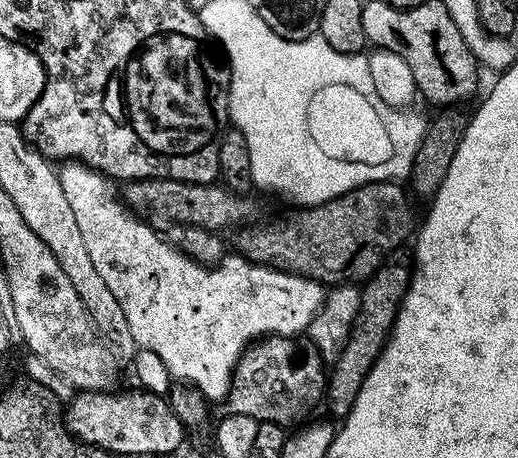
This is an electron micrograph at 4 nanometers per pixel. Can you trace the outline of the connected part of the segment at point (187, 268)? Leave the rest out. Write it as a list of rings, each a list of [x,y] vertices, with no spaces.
[[[65,163],[60,166],[59,176],[63,183],[63,195],[67,195],[67,203],[71,203],[71,212],[75,215],[75,224],[79,227],[79,232],[83,235],[83,243],[87,247],[87,255],[91,255],[91,263],[95,263],[95,271],[99,271],[103,283],[111,287],[111,295],[119,299],[119,307],[123,307],[123,315],[127,315],[127,324],[131,326],[131,335],[135,343],[140,348],[153,351],[159,355],[159,359],[166,364],[169,374],[178,382],[185,382],[193,386],[205,396],[209,403],[220,402],[229,396],[229,388],[233,386],[233,373],[237,370],[237,364],[242,353],[254,344],[258,339],[266,335],[276,335],[279,337],[292,337],[301,335],[309,328],[309,324],[317,318],[321,312],[327,296],[322,282],[313,281],[309,277],[299,277],[295,273],[285,273],[281,269],[273,269],[270,265],[257,265],[253,261],[240,255],[222,256],[216,265],[201,265],[198,261],[193,261],[186,253],[180,253],[174,245],[170,245],[160,232],[152,229],[148,220],[142,219],[125,204],[124,200],[119,199],[119,193],[113,190],[114,182],[105,174],[97,172],[96,169],[85,163]]]

